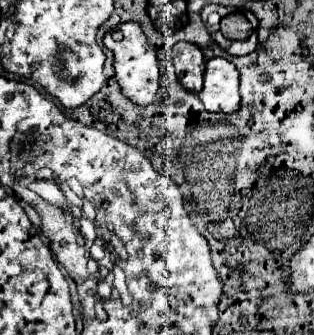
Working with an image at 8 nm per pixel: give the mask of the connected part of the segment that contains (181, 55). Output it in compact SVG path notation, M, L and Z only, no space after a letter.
M178 43L170 51L170 61L182 87L192 93L198 93L202 89L202 75L206 67L202 51L194 43Z

